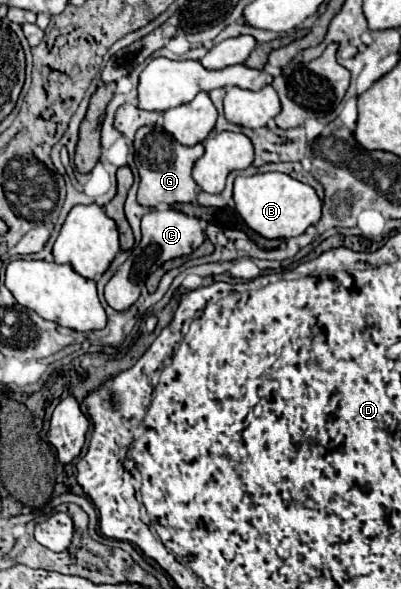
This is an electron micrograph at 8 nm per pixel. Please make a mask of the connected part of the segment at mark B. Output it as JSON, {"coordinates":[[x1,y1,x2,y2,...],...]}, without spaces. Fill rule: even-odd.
{"coordinates":[[281,172,255,174,249,178,237,176,233,200,245,224,269,240,299,236,321,220,321,200,317,192,309,184,303,184]]}

